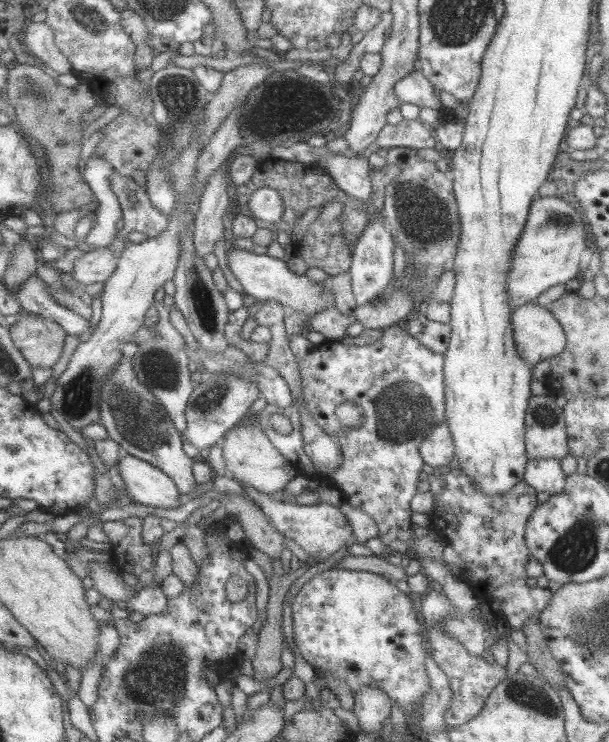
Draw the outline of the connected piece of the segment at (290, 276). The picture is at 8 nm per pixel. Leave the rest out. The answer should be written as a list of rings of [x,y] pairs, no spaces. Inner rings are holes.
[[[233,246],[226,252],[228,266],[232,274],[240,281],[245,292],[264,301],[276,300],[282,302],[288,311],[301,311],[313,318],[318,312],[325,311],[327,307],[334,306],[333,295],[329,282],[314,282],[305,273],[295,274],[289,270],[286,260],[273,250],[265,254],[243,250]]]

